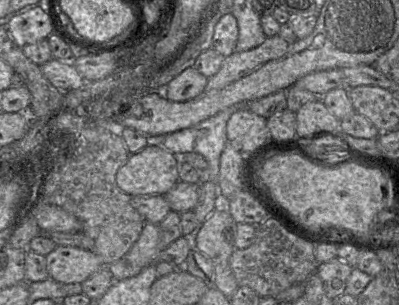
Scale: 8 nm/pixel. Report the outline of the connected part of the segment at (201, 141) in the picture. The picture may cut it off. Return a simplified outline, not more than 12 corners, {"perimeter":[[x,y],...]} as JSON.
{"perimeter":[[231,106],[186,129],[166,135],[172,154],[193,152],[208,162],[200,182],[216,181],[227,143]]}

